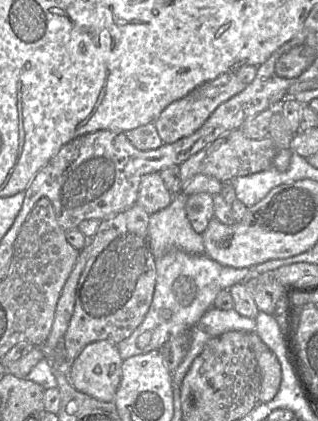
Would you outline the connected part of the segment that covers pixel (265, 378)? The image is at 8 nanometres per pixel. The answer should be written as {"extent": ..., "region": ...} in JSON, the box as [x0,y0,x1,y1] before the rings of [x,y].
{"extent":[249,332,281,403],"region":[[[251,332],[249,346],[253,351],[260,370],[259,403],[271,401],[279,391],[281,384],[281,366],[276,355],[260,339],[256,332]]]}

